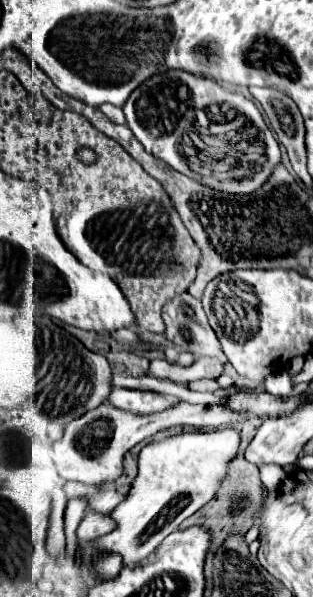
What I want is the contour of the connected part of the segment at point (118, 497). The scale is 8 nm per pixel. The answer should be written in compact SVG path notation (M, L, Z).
M68 483L64 487L66 497L84 497L88 501L88 509L92 511L100 511L100 513L110 513L120 501L124 501L124 493L118 493L114 487L106 487L106 489L96 489L90 485L82 485L82 483Z

